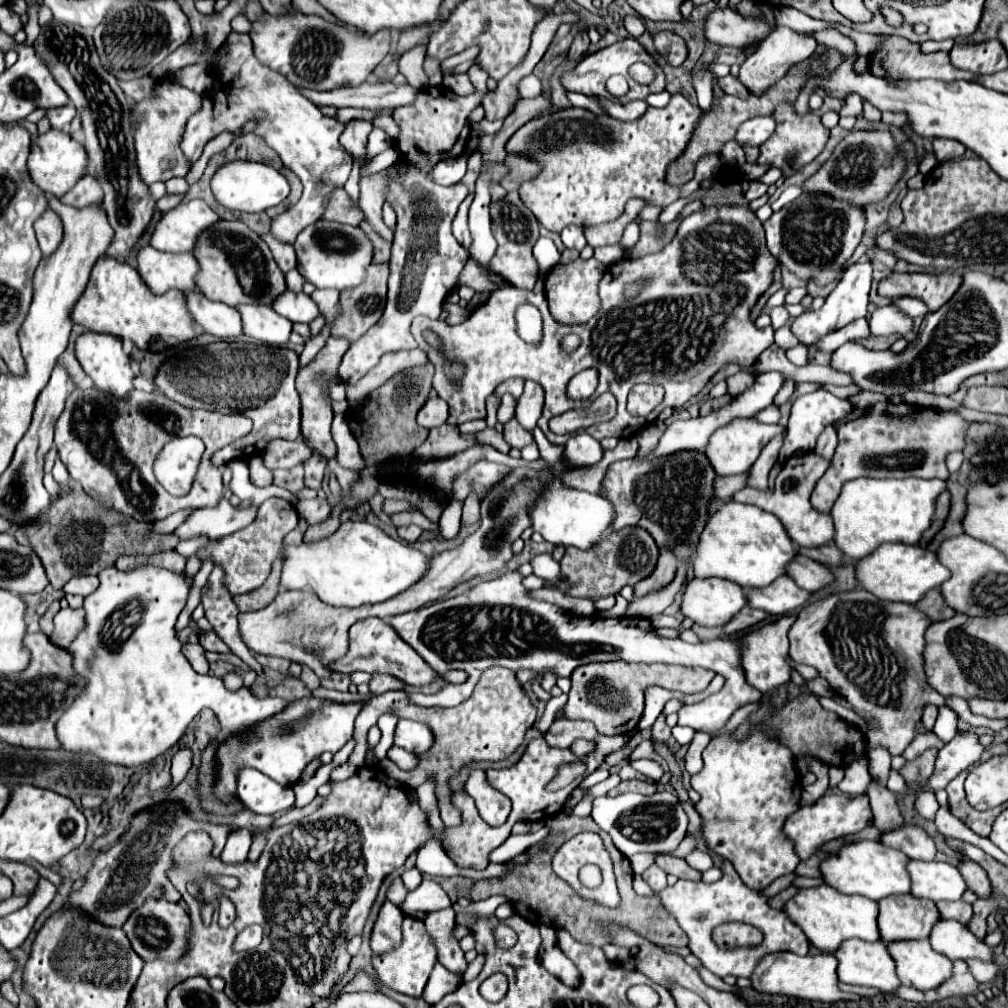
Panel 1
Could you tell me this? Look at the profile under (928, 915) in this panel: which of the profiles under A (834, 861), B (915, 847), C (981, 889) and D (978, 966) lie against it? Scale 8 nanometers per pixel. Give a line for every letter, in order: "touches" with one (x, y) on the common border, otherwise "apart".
A: touches (893, 895)
B: apart
C: apart
D: apart

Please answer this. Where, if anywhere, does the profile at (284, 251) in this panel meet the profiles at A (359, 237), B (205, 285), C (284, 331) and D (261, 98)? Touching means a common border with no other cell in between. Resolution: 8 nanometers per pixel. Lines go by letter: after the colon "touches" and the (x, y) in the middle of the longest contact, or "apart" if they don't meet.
A: touches (295, 255)
B: touches (272, 255)
C: apart
D: touches (279, 240)

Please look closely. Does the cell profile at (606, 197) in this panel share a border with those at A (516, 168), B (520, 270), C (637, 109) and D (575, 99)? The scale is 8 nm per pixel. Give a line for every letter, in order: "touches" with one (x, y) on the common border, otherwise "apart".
A: touches (531, 159)
B: touches (528, 207)
C: touches (626, 121)
D: touches (588, 109)

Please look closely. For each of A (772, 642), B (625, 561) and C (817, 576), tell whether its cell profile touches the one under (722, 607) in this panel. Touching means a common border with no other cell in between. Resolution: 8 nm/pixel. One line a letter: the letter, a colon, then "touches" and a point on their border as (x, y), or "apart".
A: apart
B: apart
C: apart

